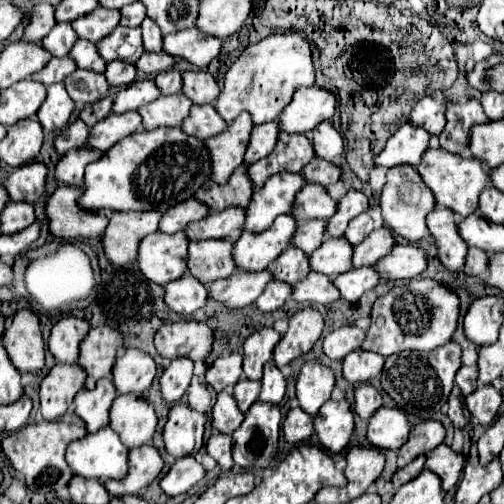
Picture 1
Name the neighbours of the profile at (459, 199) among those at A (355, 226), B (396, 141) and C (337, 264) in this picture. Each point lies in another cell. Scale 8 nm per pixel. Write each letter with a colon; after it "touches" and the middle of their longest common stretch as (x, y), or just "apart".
A: apart
B: touches (421, 157)
C: apart

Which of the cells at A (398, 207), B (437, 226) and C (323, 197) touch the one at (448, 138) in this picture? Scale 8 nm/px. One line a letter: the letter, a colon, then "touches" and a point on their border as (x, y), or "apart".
A: apart
B: apart
C: apart

